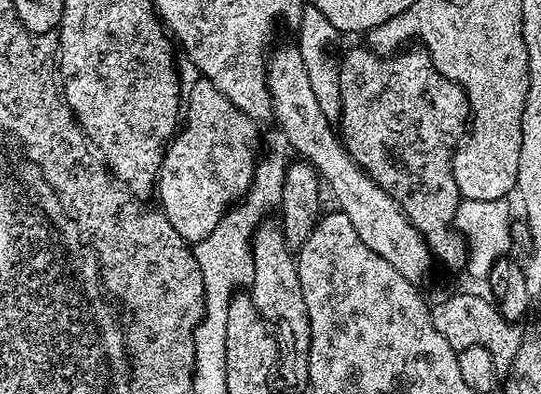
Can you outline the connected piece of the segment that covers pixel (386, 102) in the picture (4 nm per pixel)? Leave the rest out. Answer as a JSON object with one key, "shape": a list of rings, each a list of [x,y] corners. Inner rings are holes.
{"shape":[[[360,47],[360,49],[349,50],[339,61],[339,90],[341,91],[341,111],[337,118],[337,129],[341,134],[343,146],[347,148],[347,154],[367,176],[373,179],[373,183],[377,183],[377,187],[384,189],[399,204],[401,211],[405,211],[405,215],[413,223],[413,227],[417,227],[417,231],[421,231],[421,235],[426,239],[427,245],[431,249],[432,258],[438,264],[440,261],[447,269],[466,270],[467,238],[460,235],[459,230],[455,227],[455,216],[461,198],[457,191],[457,183],[453,179],[453,162],[451,162],[451,156],[454,153],[456,156],[457,150],[469,129],[471,108],[463,88],[457,83],[445,79],[445,75],[441,75],[441,71],[437,71],[437,67],[433,67],[433,59],[429,59],[426,49],[422,47],[407,47],[390,55],[373,53],[366,47]]]}

